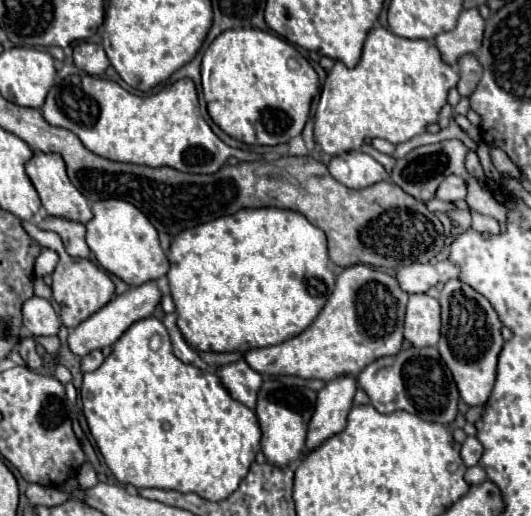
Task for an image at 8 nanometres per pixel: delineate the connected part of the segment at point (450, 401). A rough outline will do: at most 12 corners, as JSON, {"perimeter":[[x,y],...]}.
{"perimeter":[[435,347],[381,357],[357,375],[379,413],[443,425],[459,391]]}

